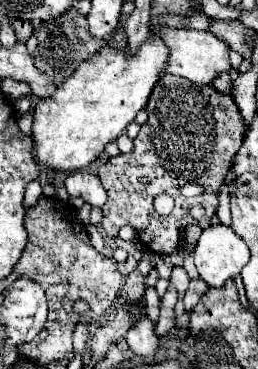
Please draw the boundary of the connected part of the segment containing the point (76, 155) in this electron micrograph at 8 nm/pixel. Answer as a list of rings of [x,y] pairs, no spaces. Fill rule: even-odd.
[[[149,38],[137,56],[129,58],[127,52],[105,46],[81,62],[53,96],[41,98],[35,106],[31,138],[37,164],[63,172],[85,170],[93,164],[105,146],[117,140],[135,120],[135,114],[145,108],[155,82],[165,70],[167,56],[167,46],[159,38]]]

